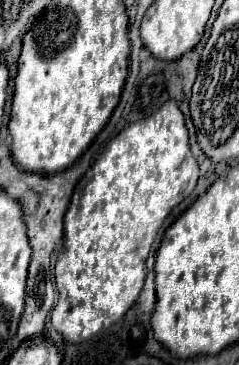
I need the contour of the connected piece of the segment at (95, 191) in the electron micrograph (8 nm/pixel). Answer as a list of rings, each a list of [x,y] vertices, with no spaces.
[[[173,99],[165,101],[151,117],[131,123],[109,141],[93,169],[89,169],[77,183],[65,213],[63,247],[59,249],[55,263],[59,298],[51,313],[51,323],[57,333],[71,343],[81,343],[101,329],[111,327],[129,311],[143,289],[145,261],[159,227],[171,209],[195,189],[197,179],[199,165],[191,153],[183,113]]]

